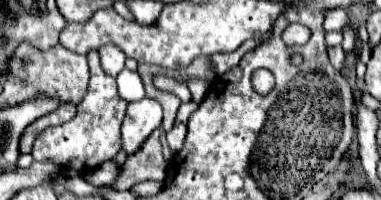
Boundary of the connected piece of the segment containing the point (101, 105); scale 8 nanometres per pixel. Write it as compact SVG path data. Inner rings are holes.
M90 50L86 56L90 64L90 88L84 100L78 104L78 114L70 122L38 134L30 152L34 160L50 160L62 168L70 168L76 172L90 172L118 154L120 126L128 106L128 102L120 98L116 90L116 78L108 78L108 74L104 74L98 50Z

